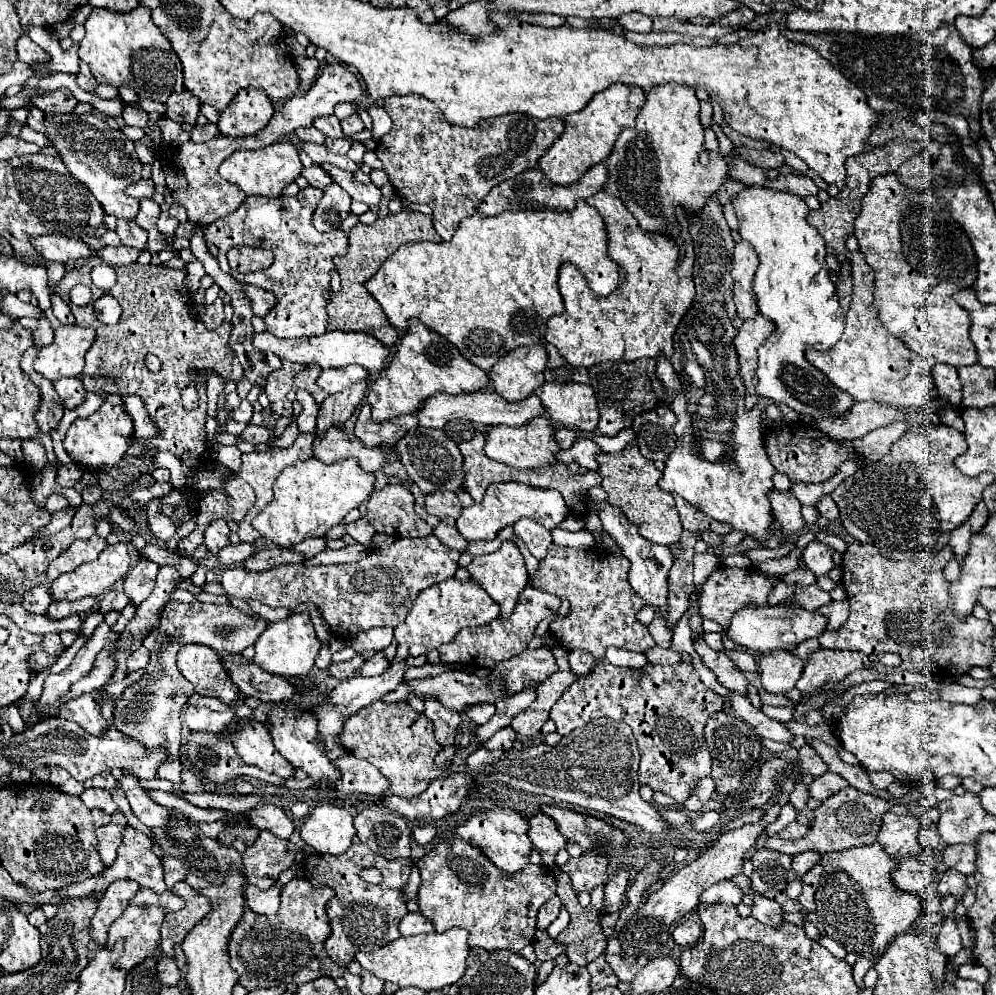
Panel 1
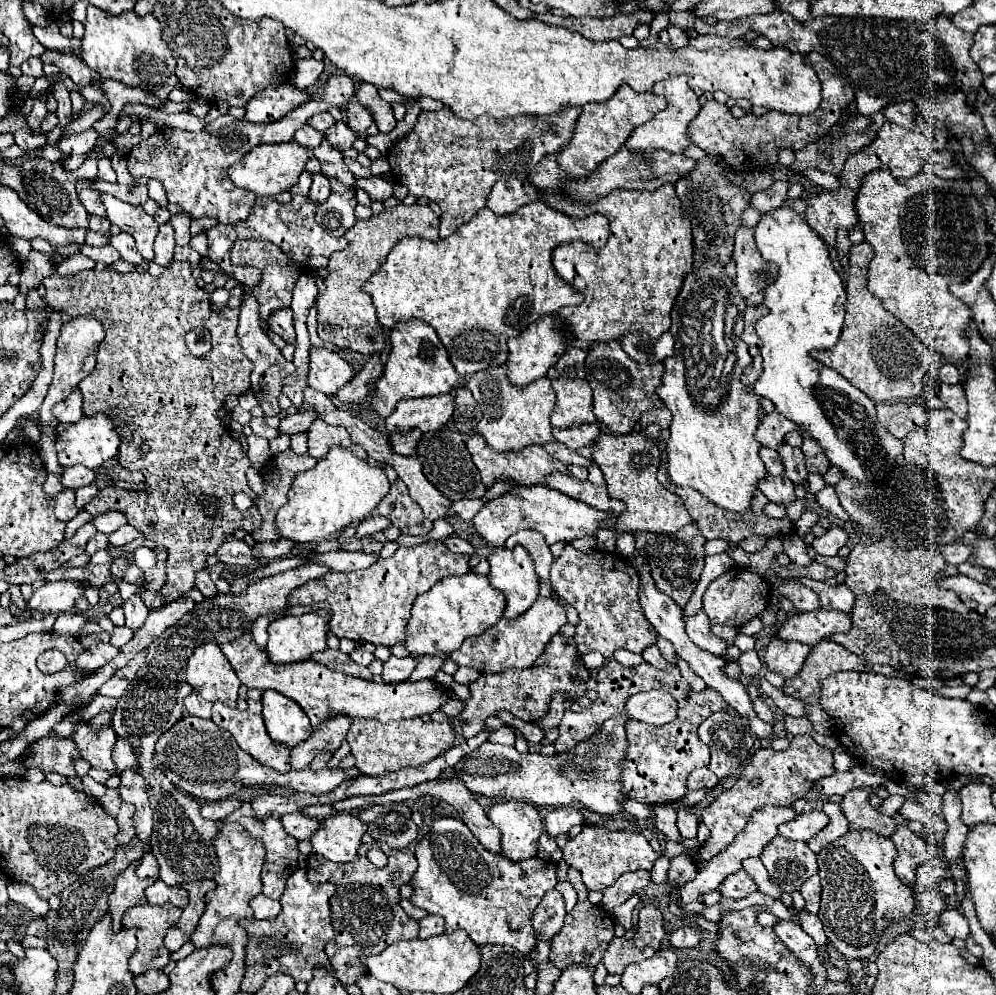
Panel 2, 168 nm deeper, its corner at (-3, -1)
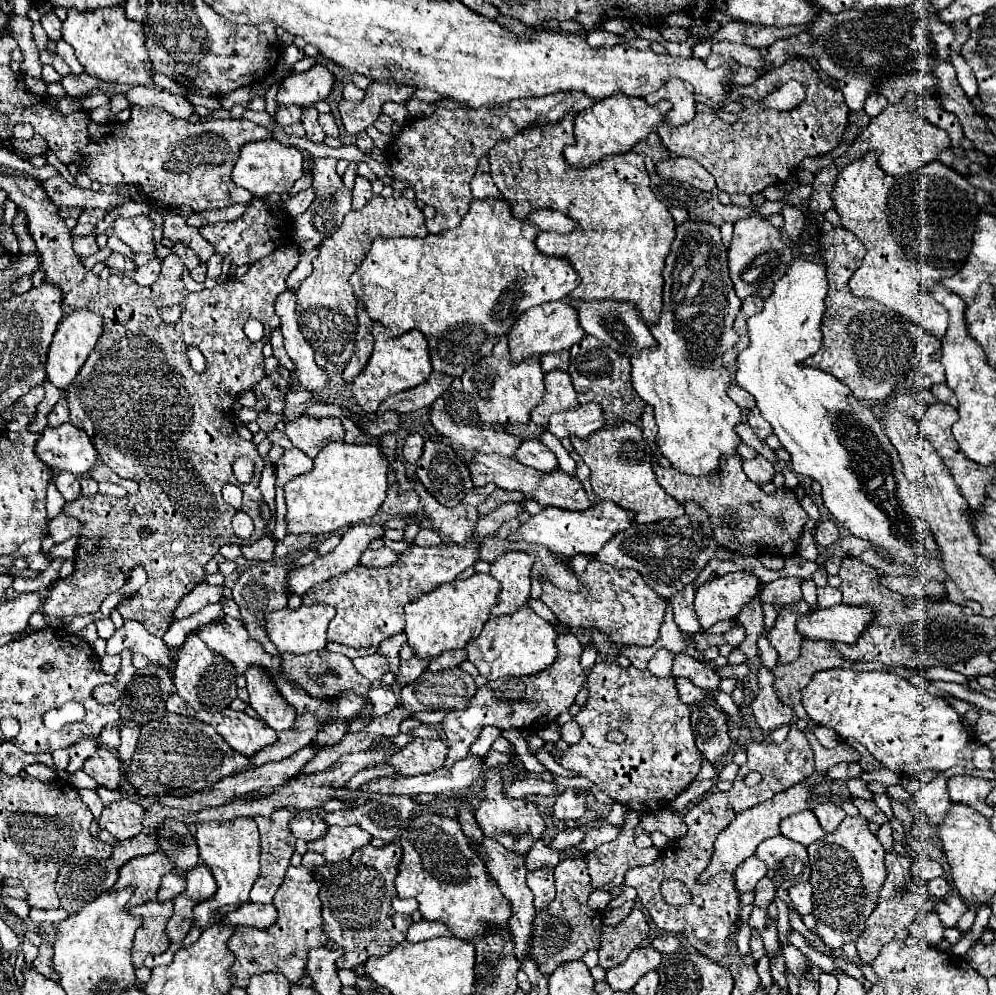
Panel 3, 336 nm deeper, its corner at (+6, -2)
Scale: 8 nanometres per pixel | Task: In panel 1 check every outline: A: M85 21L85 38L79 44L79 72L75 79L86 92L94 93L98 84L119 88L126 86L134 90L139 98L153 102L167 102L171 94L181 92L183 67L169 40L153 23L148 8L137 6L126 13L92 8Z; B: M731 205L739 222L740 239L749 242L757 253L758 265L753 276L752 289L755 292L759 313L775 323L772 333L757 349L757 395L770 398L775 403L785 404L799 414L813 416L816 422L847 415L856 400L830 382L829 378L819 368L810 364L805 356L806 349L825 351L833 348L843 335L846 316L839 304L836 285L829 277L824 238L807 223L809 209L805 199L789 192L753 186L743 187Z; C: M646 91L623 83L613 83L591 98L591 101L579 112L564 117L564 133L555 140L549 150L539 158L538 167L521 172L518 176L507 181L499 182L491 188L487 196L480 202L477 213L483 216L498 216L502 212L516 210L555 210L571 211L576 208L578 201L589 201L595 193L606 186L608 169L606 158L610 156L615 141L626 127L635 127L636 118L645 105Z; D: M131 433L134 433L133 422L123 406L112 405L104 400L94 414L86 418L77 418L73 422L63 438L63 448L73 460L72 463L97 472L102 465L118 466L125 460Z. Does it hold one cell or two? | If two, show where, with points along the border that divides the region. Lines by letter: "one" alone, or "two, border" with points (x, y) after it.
A: two, border (81, 61), (88, 65), (90, 73), (98, 83)
B: one
C: two, border (605, 161), (595, 163), (579, 177), (567, 184), (555, 183), (537, 167)
D: one

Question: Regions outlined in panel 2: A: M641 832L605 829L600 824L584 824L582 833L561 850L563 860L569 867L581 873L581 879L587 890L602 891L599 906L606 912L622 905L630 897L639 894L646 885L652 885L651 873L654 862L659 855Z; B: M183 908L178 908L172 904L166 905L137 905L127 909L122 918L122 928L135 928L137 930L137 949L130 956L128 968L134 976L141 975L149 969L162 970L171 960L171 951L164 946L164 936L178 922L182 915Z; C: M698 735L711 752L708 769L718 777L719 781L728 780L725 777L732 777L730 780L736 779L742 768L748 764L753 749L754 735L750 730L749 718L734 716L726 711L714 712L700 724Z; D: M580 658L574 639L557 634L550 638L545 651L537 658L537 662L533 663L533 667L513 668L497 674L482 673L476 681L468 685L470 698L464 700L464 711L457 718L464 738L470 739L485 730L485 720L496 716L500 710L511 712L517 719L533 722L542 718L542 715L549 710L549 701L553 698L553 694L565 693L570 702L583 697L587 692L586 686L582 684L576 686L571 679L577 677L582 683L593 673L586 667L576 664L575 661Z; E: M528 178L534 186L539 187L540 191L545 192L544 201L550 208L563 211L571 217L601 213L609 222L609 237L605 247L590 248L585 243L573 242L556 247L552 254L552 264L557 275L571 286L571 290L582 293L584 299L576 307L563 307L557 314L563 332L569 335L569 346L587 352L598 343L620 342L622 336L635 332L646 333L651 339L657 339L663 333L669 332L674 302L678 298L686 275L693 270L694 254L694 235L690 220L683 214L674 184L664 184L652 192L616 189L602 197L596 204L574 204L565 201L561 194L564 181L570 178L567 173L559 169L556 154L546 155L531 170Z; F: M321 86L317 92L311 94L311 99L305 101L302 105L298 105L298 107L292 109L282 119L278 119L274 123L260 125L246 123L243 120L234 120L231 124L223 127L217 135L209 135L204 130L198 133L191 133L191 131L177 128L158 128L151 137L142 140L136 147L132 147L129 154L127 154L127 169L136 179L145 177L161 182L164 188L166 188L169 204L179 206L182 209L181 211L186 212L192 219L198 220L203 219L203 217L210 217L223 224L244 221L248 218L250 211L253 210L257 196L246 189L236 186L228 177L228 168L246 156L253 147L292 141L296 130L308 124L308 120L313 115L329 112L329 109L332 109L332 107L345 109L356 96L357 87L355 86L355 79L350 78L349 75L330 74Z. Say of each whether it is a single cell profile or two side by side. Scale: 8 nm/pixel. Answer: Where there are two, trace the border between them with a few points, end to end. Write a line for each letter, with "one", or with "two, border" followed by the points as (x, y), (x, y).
A: two, border (649, 870), (637, 869), (627, 871), (601, 890)
B: one
C: one
D: one
E: one
F: one

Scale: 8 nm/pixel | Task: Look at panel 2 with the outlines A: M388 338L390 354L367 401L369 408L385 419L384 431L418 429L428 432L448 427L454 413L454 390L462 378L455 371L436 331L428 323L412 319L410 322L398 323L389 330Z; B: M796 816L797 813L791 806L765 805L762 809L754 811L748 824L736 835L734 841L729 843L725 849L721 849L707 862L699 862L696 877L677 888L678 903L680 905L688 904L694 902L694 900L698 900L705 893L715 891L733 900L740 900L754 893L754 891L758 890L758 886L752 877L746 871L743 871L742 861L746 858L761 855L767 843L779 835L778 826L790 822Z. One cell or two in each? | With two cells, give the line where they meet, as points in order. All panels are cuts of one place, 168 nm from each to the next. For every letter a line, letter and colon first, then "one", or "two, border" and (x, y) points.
A: two, border (453, 393), (402, 399), (384, 418)
B: two, border (742, 870), (728, 875), (716, 890)

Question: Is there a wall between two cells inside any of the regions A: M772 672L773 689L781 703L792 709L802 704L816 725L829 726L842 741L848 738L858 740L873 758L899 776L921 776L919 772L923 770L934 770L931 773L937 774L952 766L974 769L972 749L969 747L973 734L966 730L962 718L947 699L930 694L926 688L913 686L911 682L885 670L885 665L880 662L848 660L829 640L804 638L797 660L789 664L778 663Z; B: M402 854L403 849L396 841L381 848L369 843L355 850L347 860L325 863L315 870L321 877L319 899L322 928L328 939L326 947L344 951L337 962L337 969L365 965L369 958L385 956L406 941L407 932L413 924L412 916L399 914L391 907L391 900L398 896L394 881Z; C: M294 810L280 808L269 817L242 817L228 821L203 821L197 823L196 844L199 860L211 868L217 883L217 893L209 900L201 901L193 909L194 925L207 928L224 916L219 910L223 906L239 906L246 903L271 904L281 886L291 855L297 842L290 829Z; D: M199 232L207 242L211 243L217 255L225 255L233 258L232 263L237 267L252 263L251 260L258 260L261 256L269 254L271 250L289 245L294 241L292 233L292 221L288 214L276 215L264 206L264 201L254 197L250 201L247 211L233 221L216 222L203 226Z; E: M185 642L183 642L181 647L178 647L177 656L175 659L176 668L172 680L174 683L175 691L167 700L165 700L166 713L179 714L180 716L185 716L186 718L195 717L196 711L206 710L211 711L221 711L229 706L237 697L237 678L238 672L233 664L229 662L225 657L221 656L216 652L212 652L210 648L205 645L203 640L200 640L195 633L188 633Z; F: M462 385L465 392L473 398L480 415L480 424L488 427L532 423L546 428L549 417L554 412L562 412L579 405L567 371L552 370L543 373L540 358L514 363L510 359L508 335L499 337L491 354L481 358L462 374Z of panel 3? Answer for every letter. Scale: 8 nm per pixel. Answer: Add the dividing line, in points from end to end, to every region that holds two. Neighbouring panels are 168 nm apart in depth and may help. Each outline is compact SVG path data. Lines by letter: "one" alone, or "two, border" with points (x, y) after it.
A: two, border (884, 670), (855, 670), (841, 667), (821, 669), (810, 678), (800, 691), (801, 703)
B: one
C: two, border (254, 817), (253, 820), (259, 832), (259, 870), (249, 890), (249, 902)
D: one
E: two, border (176, 690), (185, 701), (196, 710)
F: two, border (544, 373), (542, 378), (544, 392), (540, 401), (528, 414), (530, 422)

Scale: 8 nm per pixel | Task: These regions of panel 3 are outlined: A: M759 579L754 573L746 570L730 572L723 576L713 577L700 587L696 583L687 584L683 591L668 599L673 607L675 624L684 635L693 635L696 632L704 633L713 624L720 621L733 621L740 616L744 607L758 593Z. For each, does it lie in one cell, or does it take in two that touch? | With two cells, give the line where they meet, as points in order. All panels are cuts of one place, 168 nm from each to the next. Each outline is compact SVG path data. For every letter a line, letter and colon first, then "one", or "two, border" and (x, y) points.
A: two, border (698, 587), (693, 596), (693, 608), (700, 631)

